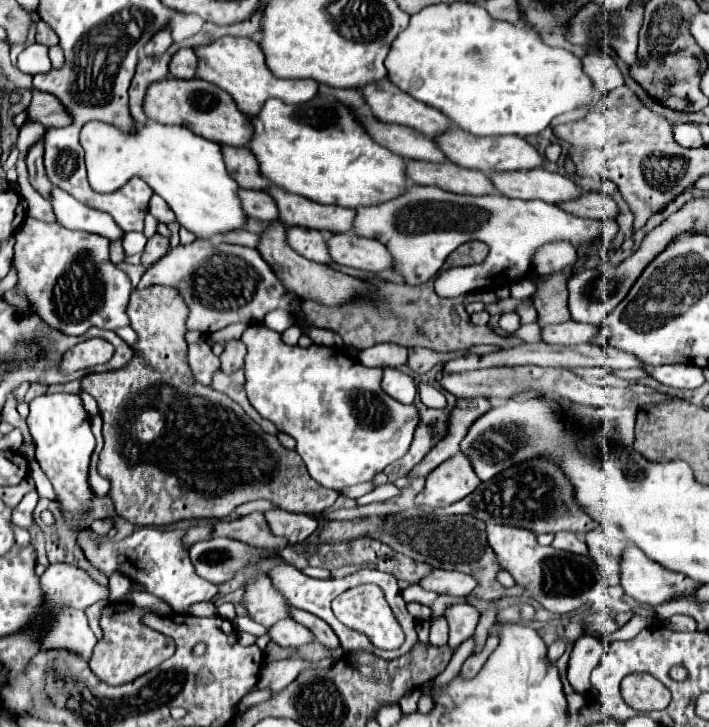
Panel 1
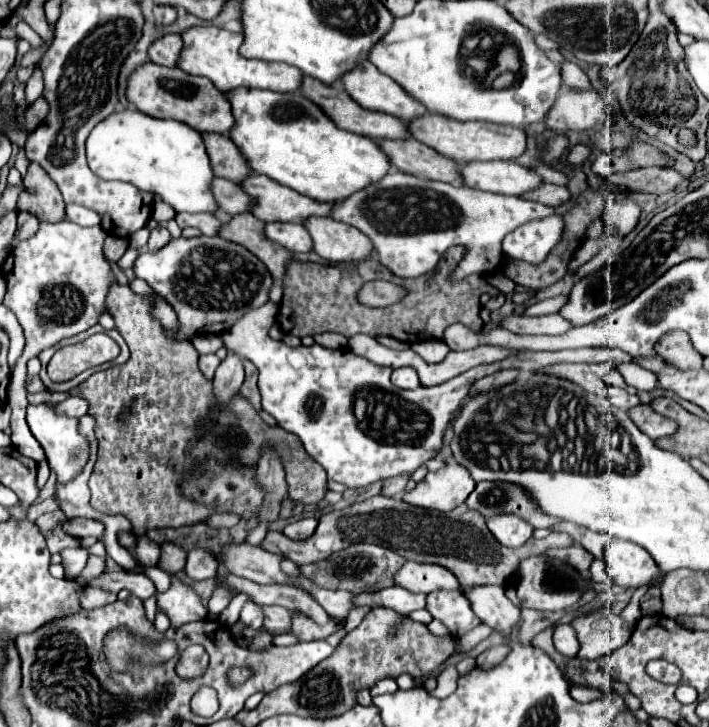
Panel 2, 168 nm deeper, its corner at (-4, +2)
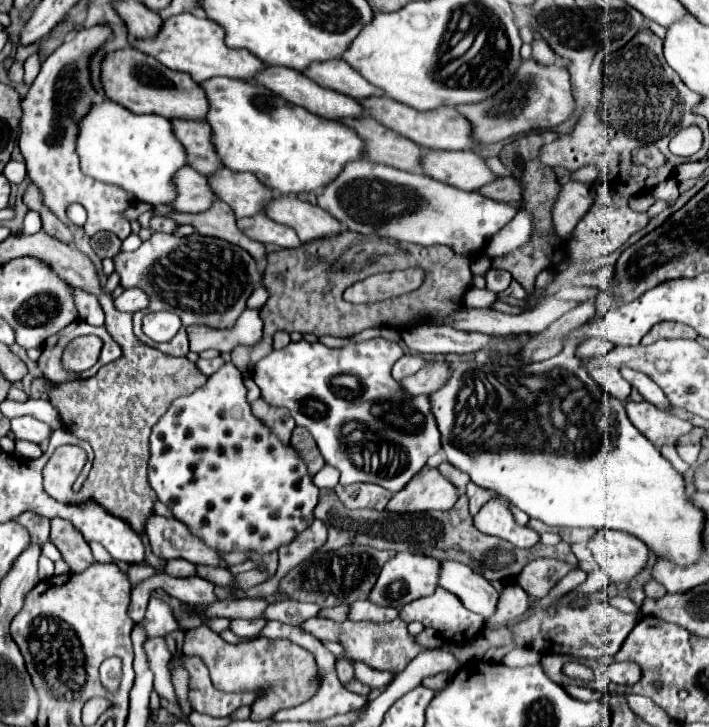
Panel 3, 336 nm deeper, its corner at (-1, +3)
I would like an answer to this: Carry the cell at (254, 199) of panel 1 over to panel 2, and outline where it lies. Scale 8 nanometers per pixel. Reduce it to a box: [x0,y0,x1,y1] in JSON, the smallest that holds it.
[213,179,251,215]

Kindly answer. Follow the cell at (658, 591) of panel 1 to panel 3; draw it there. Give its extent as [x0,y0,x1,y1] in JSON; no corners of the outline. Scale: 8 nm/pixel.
[586,530,646,582]

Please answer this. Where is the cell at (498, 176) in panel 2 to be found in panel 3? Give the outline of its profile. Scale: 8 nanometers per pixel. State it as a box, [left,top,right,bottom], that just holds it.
[422,150,496,190]

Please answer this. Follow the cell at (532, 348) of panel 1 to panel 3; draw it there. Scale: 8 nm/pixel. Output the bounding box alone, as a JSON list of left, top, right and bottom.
[400,362,450,396]

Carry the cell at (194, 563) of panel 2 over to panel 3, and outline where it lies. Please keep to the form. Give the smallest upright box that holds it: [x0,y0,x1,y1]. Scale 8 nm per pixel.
[164,560,196,578]

